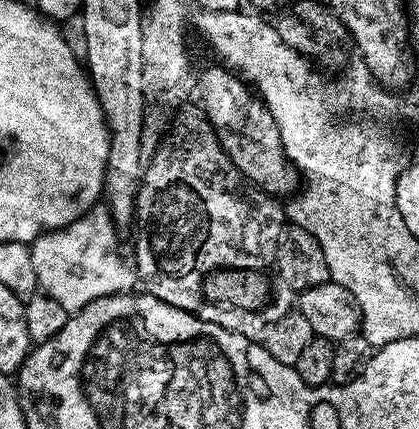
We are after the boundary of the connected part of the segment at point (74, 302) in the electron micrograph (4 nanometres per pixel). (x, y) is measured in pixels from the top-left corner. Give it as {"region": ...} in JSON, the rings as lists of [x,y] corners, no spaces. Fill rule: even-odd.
{"region":[[[97,203],[88,213],[68,224],[64,229],[53,229],[31,242],[31,262],[33,264],[37,286],[41,292],[50,296],[71,315],[94,299],[108,297],[110,294],[131,292],[138,283],[135,266],[128,260],[121,259],[118,251],[118,232],[115,221],[109,214],[107,206]]]}

